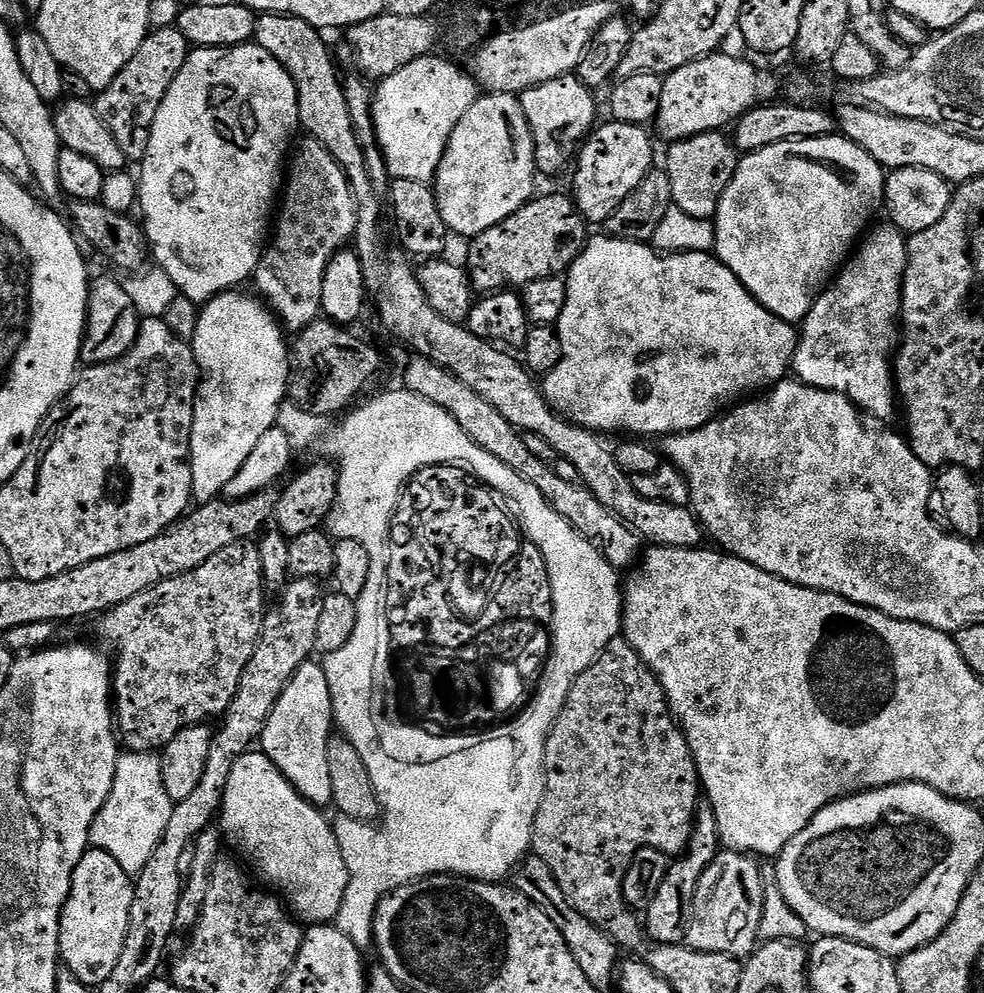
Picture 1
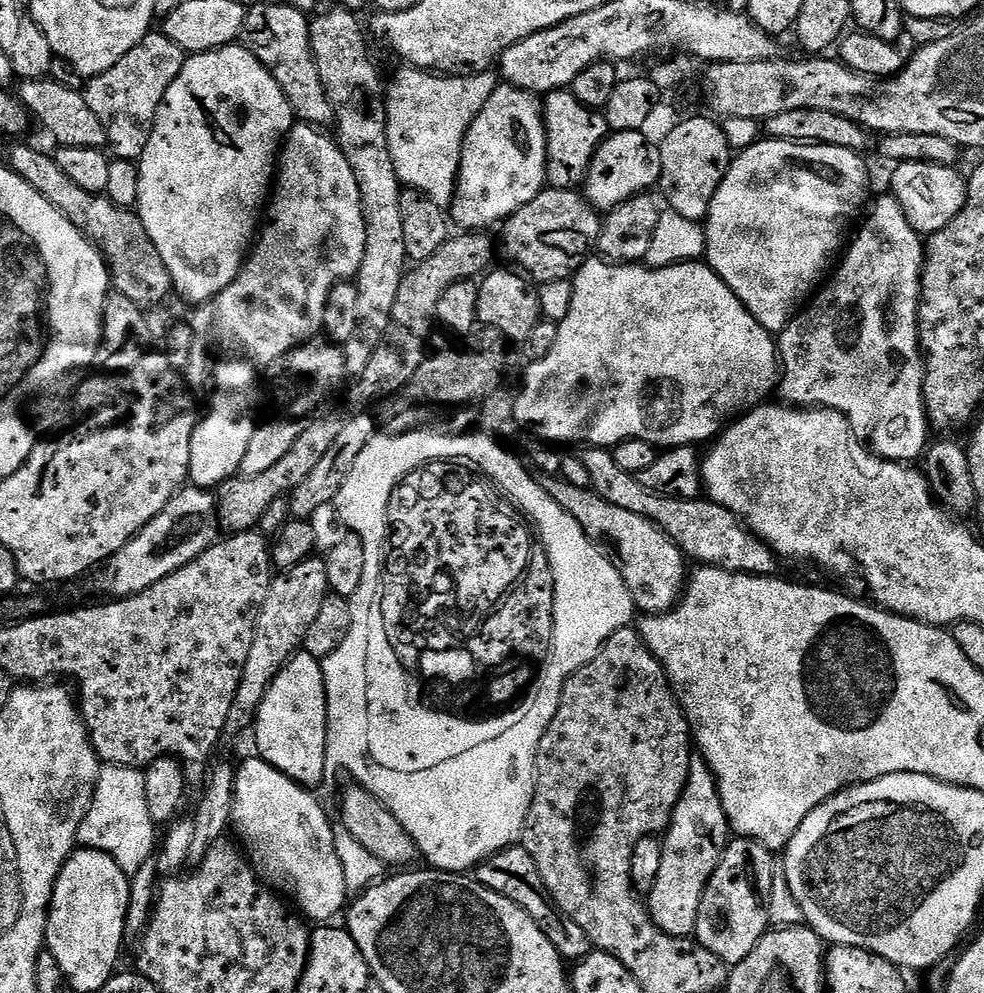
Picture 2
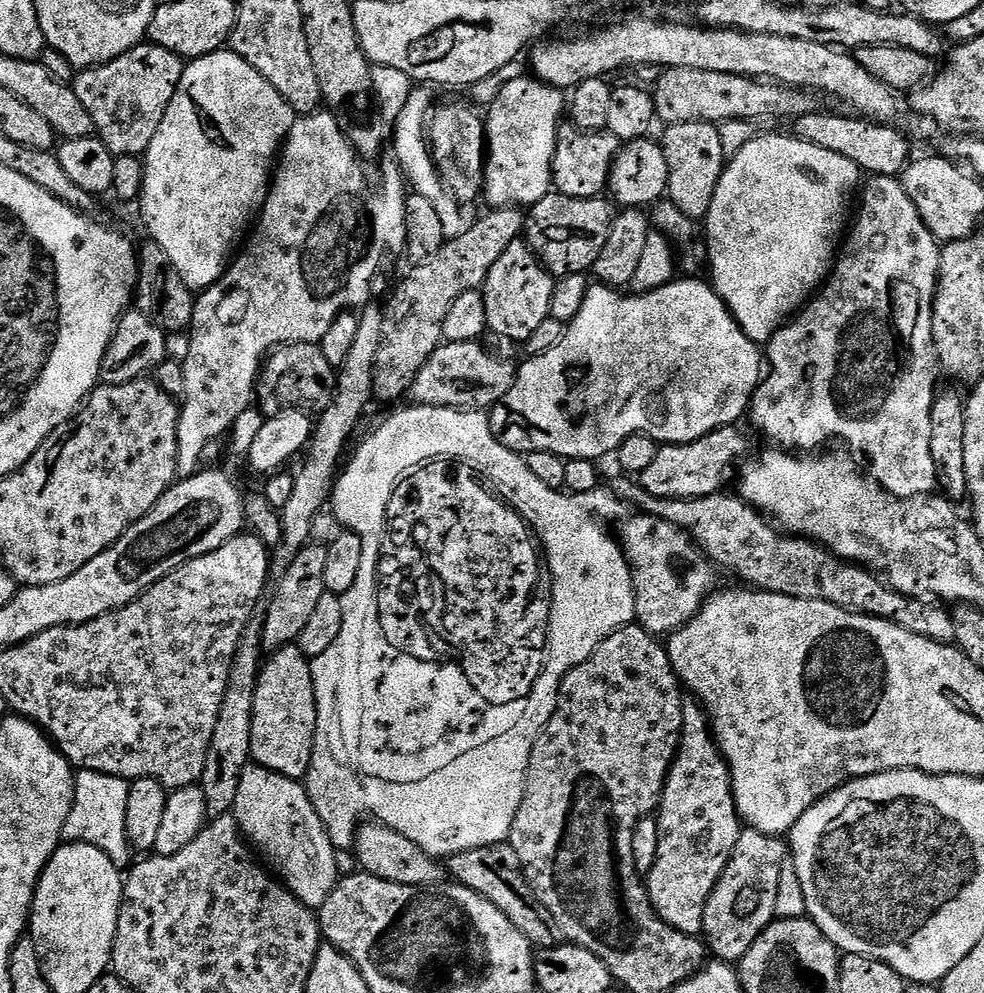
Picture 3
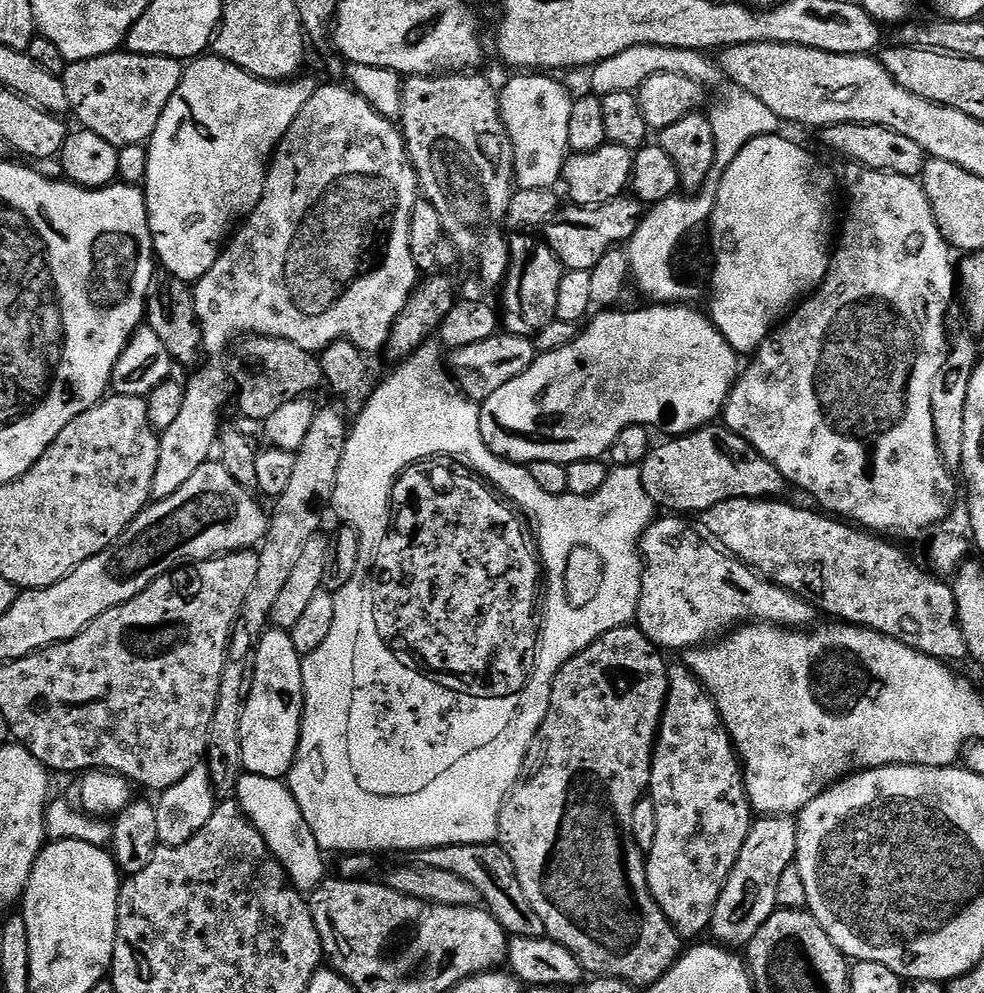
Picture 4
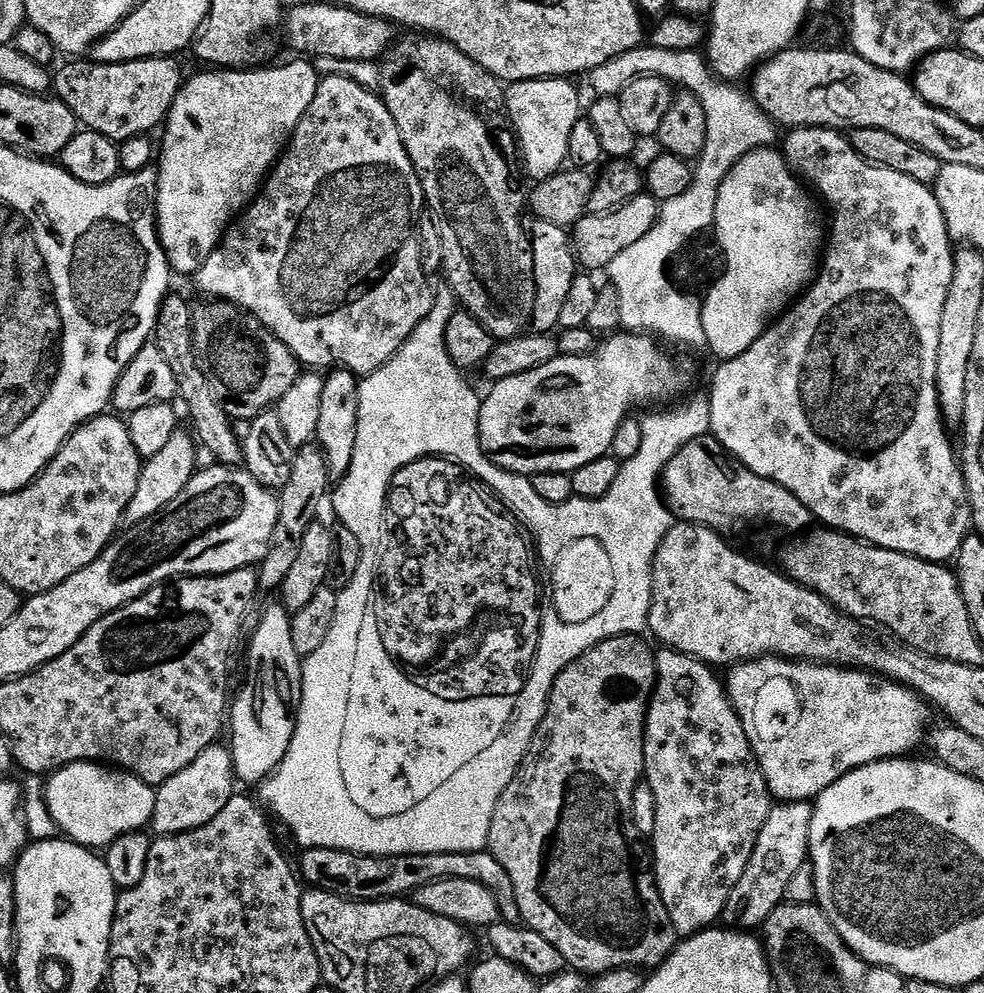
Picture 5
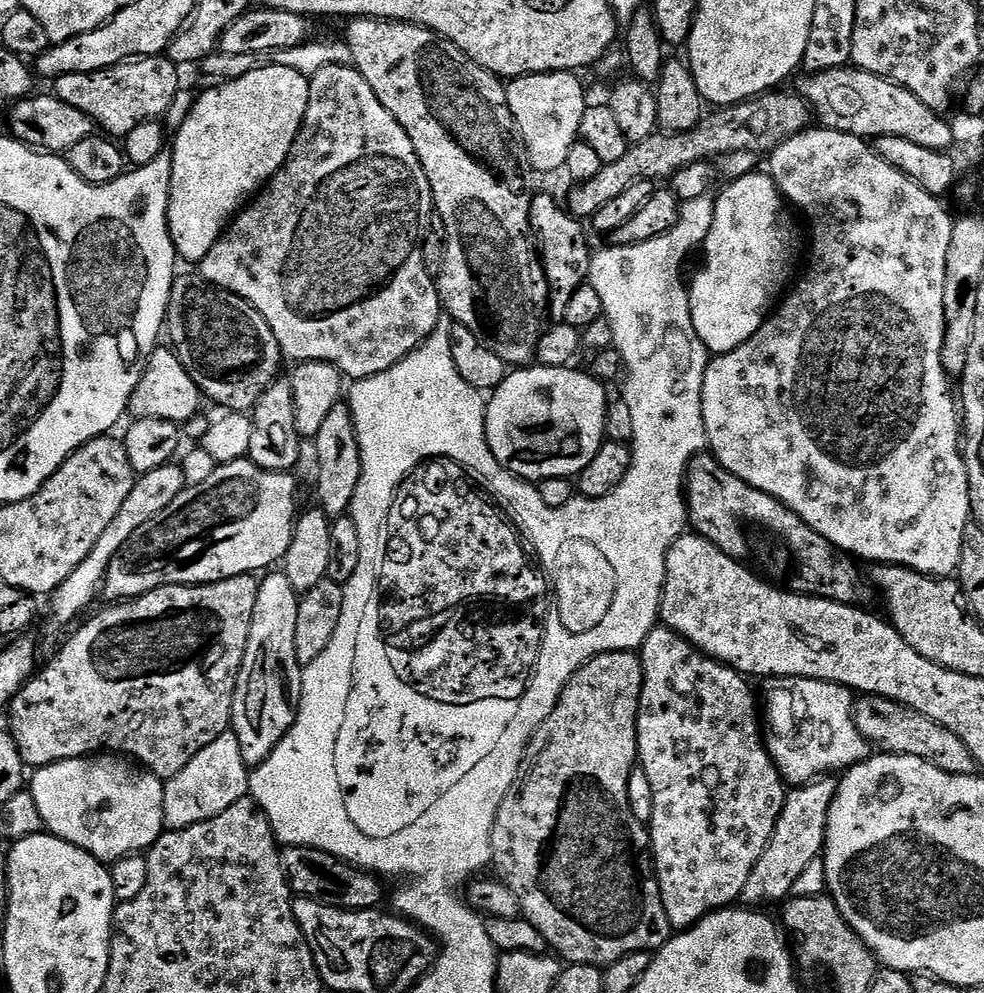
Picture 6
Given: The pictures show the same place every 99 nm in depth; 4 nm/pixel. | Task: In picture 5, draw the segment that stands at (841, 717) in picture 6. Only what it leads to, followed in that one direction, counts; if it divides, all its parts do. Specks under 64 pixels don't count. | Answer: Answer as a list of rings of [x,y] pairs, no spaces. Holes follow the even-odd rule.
[[[782,656],[745,660],[729,672],[732,673],[726,676],[728,697],[736,707],[738,718],[746,730],[746,738],[750,738],[750,746],[758,758],[768,789],[780,802],[815,801],[847,772],[875,764],[878,760],[891,760],[915,753],[912,751],[916,743],[919,740],[921,743],[922,733],[929,727],[930,708],[922,702],[921,696],[905,684],[897,684],[895,680],[877,676],[874,672],[851,666],[785,660]]]

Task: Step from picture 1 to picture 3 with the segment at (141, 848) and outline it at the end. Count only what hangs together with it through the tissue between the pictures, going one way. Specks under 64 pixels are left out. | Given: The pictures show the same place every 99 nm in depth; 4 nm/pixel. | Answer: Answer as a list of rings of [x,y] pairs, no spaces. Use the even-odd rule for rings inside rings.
[[[79,771],[76,775],[76,798],[70,818],[64,827],[64,840],[73,844],[89,844],[102,850],[117,866],[133,863],[134,849],[128,834],[129,781],[101,772]]]

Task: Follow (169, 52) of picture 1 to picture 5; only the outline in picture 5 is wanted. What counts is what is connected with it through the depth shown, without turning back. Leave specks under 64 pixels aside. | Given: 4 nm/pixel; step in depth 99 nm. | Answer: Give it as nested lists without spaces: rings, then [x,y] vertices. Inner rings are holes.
[[[155,56],[149,60],[135,60],[134,62],[118,62],[117,64],[97,64],[87,62],[88,64],[76,64],[80,62],[68,62],[64,69],[54,76],[55,95],[70,110],[74,110],[77,121],[87,131],[97,132],[106,138],[123,142],[134,138],[135,136],[148,136],[156,127],[168,119],[168,111],[176,100],[182,87],[180,80],[180,68],[176,65],[177,61],[172,58]]]

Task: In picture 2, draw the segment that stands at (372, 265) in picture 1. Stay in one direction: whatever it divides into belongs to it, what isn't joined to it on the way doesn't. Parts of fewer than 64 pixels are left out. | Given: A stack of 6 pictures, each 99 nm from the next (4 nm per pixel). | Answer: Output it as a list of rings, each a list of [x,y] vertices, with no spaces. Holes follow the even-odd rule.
[[[287,2],[256,4],[245,11],[239,43],[272,72],[290,102],[293,117],[324,130],[333,123],[332,107],[330,98],[326,98],[322,78],[318,78],[318,66],[310,46],[309,23],[305,13],[299,8],[291,8]],[[585,447],[582,459],[590,474],[593,492],[610,502],[610,506],[630,510],[630,514],[642,514],[642,518],[646,518],[651,524],[657,524],[681,548],[689,561],[700,560],[696,562],[709,568],[721,568],[751,576],[771,576],[777,571],[776,553],[748,531],[732,512],[718,506],[714,501],[707,498],[662,498],[643,488],[637,477],[621,470],[607,448]]]

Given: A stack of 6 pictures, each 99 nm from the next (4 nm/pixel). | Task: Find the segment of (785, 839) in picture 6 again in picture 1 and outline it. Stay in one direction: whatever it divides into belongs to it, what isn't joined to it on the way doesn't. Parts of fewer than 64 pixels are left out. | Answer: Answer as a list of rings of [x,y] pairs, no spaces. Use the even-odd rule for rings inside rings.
[[[721,850],[706,866],[702,878],[698,882],[698,890],[694,890],[694,902],[688,911],[686,934],[684,939],[688,947],[703,952],[726,954],[737,958],[747,958],[756,951],[761,939],[760,923],[762,922],[762,902],[764,901],[764,883],[760,873],[761,861],[746,852]]]

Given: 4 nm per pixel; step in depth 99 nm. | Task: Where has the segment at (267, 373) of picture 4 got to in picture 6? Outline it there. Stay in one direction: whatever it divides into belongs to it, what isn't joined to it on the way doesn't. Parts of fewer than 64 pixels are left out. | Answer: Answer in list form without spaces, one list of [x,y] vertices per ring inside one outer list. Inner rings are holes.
[[[180,274],[172,281],[166,340],[190,374],[190,378],[194,378],[194,382],[200,387],[201,393],[207,399],[209,396],[214,403],[221,404],[221,409],[230,412],[251,413],[262,398],[262,394],[266,394],[266,390],[281,375],[280,343],[278,338],[274,338],[274,330],[270,330],[264,315],[238,294],[212,284],[199,274],[193,276]]]

